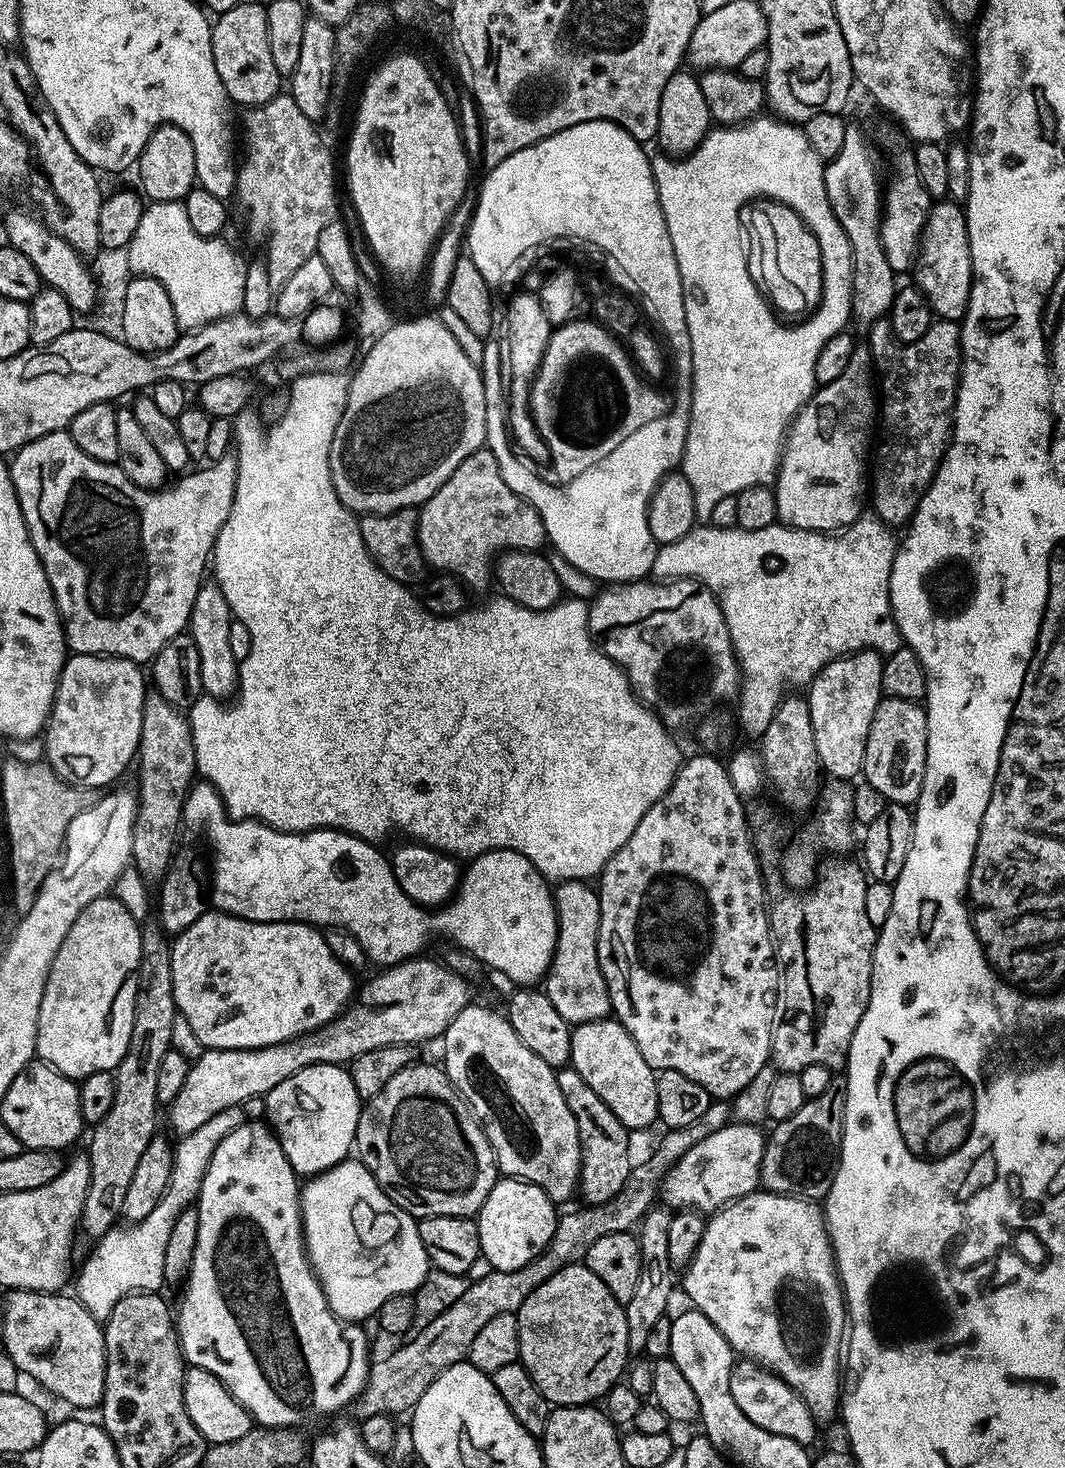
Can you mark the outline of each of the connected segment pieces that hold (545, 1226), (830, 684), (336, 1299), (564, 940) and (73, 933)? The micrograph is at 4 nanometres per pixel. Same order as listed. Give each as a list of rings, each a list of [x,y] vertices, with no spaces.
[[[515,1178],[497,1179],[475,1217],[480,1254],[487,1258],[495,1271],[518,1270],[526,1266],[526,1262],[542,1254],[556,1232],[557,1219],[557,1205],[552,1203],[552,1199],[538,1185]]]
[[[871,650],[839,656],[812,679],[807,689],[810,722],[814,722],[814,746],[818,746],[821,769],[836,779],[833,781],[855,781],[863,773],[866,738],[874,722],[874,710],[878,710],[882,699],[880,687],[884,662],[881,653]]]
[[[358,1158],[344,1160],[338,1166],[326,1170],[320,1176],[311,1177],[300,1189],[300,1217],[304,1223],[304,1245],[308,1251],[308,1261],[316,1271],[317,1278],[320,1279],[322,1290],[326,1294],[326,1302],[330,1310],[339,1320],[345,1322],[363,1322],[375,1317],[379,1313],[382,1302],[386,1298],[394,1298],[398,1294],[415,1294],[420,1289],[422,1282],[428,1277],[430,1271],[430,1261],[426,1254],[426,1246],[422,1246],[422,1238],[418,1234],[417,1217],[411,1216],[408,1212],[400,1211],[400,1207],[392,1201],[386,1193],[380,1189],[374,1174]]]
[[[565,880],[555,885],[554,899],[558,938],[552,965],[542,981],[542,990],[550,1002],[554,1002],[554,1010],[558,1010],[570,1026],[603,1020],[612,1012],[612,1003],[606,978],[598,966],[599,891],[582,880]]]
[[[109,894],[90,902],[90,906],[86,906],[82,910],[82,914],[78,914],[78,918],[74,918],[74,926],[70,926],[70,934],[66,934],[62,946],[58,946],[58,954],[54,958],[54,962],[50,966],[50,974],[46,978],[42,1006],[38,1010],[36,1056],[45,1064],[49,1064],[51,1068],[57,1068],[63,1076],[68,1076],[71,1080],[79,1082],[85,1080],[90,1074],[112,1072],[122,1062],[122,1058],[130,1046],[130,1034],[134,1030],[134,1002],[136,1001],[138,982],[133,977],[135,977],[140,965],[140,955],[142,954],[141,931],[141,925],[132,917],[130,910],[126,910],[126,906],[122,906],[122,902],[118,902],[115,895]]]

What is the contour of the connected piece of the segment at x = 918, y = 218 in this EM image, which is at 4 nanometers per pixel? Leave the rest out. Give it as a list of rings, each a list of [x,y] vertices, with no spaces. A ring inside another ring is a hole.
[[[900,152],[896,156],[896,173],[892,181],[887,181],[884,189],[884,214],[880,218],[880,237],[882,250],[886,250],[886,262],[898,274],[913,271],[916,255],[920,253],[920,236],[926,226],[926,218],[932,208],[934,198],[922,186],[922,178],[918,178],[916,163],[912,152]]]

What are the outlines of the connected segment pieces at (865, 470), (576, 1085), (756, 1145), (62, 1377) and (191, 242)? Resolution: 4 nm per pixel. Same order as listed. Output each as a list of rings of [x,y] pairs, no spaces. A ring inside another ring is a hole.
[[[858,346],[846,370],[834,382],[817,387],[788,429],[774,481],[777,521],[790,528],[832,534],[860,519],[870,492],[870,449],[877,424],[872,351]]]
[[[570,1066],[556,1072],[558,1090],[562,1090],[562,1098],[566,1098],[566,1106],[570,1106],[570,1114],[578,1122],[578,1138],[580,1139],[580,1182],[579,1195],[584,1195],[583,1203],[591,1206],[610,1202],[622,1190],[626,1178],[632,1172],[634,1160],[628,1157],[629,1129],[614,1118],[614,1110],[586,1086],[582,1074],[578,1074]]]
[[[730,1122],[722,1130],[702,1138],[682,1156],[666,1174],[662,1200],[673,1210],[692,1210],[705,1214],[725,1208],[733,1200],[741,1200],[761,1187],[760,1171],[764,1157],[765,1133],[755,1124]]]
[[[8,1290],[4,1295],[4,1344],[3,1351],[28,1379],[37,1380],[48,1392],[76,1408],[92,1408],[103,1405],[106,1386],[106,1342],[101,1321],[94,1319],[90,1310],[82,1306],[75,1295],[54,1292]]]
[[[181,201],[149,203],[127,249],[130,272],[149,276],[165,287],[181,329],[195,330],[241,311],[245,265],[240,264],[235,250],[224,238],[196,234]]]

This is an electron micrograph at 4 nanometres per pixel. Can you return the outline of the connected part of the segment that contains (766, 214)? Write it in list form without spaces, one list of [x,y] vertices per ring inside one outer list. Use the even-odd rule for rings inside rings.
[[[761,198],[747,205],[746,251],[748,273],[769,305],[778,311],[814,311],[824,293],[824,271],[818,238],[793,208],[776,200]]]

